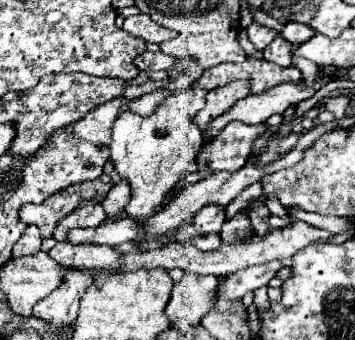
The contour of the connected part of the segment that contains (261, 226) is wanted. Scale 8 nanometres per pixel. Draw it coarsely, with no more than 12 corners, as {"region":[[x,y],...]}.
{"region":[[266,206],[250,212],[256,236],[268,236],[270,212]]}

